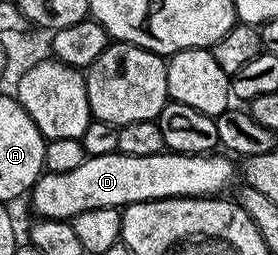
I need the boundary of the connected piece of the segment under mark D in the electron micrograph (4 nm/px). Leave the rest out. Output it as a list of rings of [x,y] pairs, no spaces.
[[[116,151],[87,157],[76,170],[46,172],[35,182],[29,200],[38,218],[70,220],[81,211],[97,210],[98,207],[121,209],[135,202],[169,197],[216,196],[237,177],[236,164],[234,167],[224,154],[216,155],[164,151],[157,155],[133,156]]]

